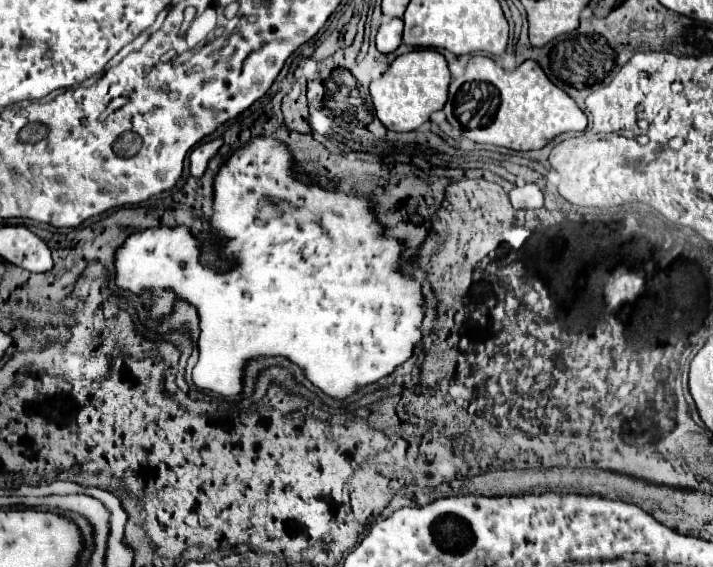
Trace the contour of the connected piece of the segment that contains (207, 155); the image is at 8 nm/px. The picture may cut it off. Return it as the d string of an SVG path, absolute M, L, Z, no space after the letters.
M216 138L216 140L210 140L210 142L204 142L204 144L196 146L190 152L190 172L192 172L192 176L196 176L196 178L204 176L210 158L216 156L216 152L220 150L222 144L224 144L222 138Z

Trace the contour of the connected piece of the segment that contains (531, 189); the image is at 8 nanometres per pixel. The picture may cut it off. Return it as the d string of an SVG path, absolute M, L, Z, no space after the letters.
M538 184L514 186L510 192L510 202L516 210L518 208L542 208L544 206L542 190L538 188Z

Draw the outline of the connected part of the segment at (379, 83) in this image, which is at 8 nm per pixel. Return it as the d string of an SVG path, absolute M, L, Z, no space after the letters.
M414 50L398 56L390 68L370 84L372 104L380 122L392 132L412 132L422 126L432 112L442 110L448 96L450 72L446 60L436 50Z

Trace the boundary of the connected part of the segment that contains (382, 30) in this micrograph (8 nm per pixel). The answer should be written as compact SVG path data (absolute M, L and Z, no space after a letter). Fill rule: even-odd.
M394 18L394 20L384 20L382 26L378 28L378 34L376 34L376 46L382 54L388 54L388 52L394 52L400 42L402 42L402 20L400 18Z

